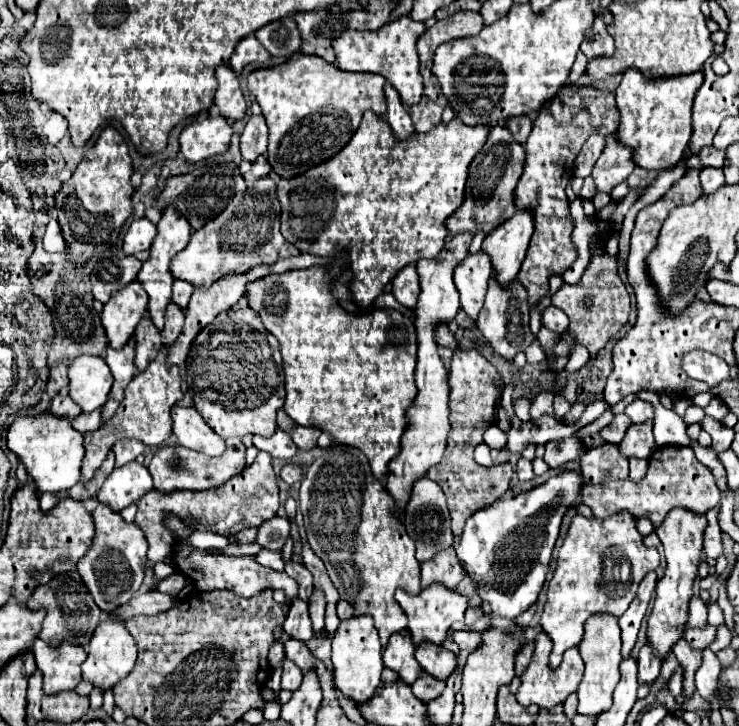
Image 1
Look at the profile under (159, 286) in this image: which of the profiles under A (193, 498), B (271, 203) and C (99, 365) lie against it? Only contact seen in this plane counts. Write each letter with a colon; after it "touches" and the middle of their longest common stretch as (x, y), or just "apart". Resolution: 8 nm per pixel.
A: apart
B: touches (177, 254)
C: apart

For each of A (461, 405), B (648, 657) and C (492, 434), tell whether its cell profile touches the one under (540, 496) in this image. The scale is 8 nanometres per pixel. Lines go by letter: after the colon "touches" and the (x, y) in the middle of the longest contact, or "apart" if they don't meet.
A: touches (475, 512)
B: apart
C: apart

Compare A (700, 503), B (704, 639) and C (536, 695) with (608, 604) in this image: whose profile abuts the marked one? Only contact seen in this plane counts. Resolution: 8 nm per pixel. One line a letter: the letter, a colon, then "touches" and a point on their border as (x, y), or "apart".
A: touches (616, 513)
B: apart
C: touches (550, 650)

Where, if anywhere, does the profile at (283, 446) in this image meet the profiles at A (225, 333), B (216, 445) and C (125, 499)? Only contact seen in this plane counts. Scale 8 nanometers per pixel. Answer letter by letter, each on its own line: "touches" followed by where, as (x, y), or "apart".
A: touches (265, 436)
B: apart
C: apart

